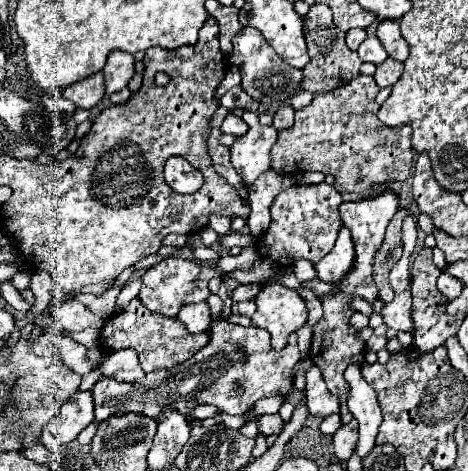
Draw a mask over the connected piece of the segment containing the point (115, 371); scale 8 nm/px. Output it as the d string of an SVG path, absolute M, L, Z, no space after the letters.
M118 350L106 356L106 362L100 366L104 376L112 376L122 382L142 382L144 370L138 364L134 350Z

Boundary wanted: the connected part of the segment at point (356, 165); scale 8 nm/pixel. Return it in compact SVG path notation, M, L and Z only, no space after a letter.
M358 74L354 80L350 80L346 86L316 92L312 102L296 112L296 120L290 128L278 132L278 140L272 148L272 170L278 174L294 174L294 172L322 172L336 178L338 186L342 186L344 192L366 192L374 186L388 184L388 182L404 182L410 176L410 168L414 162L414 152L410 148L410 136L412 128L404 126L400 130L388 128L378 120L378 84L372 76Z

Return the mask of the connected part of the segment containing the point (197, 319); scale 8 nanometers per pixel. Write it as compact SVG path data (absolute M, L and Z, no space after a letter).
M198 302L198 304L188 304L180 310L178 320L182 320L186 324L186 328L190 330L190 334L200 334L206 332L212 318L210 318L210 308L208 302Z

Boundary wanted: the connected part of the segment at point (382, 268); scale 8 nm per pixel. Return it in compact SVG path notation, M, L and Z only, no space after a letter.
M398 208L398 212L394 214L394 218L390 220L388 228L386 228L386 238L382 248L376 254L374 260L374 282L380 290L380 300L384 300L386 304L394 298L394 290L390 286L388 274L390 268L400 260L402 256L402 222L406 218L406 208Z

